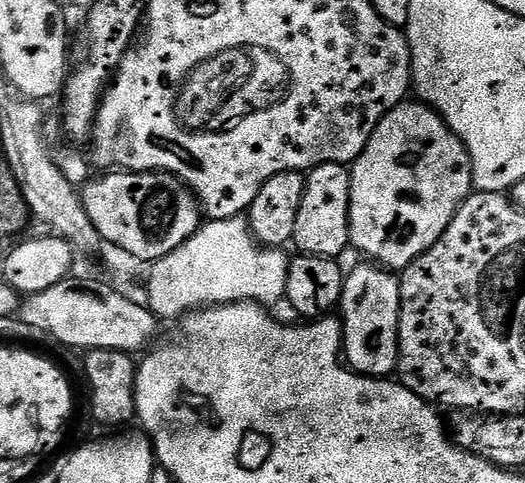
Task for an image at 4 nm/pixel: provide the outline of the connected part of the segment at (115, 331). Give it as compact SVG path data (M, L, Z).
M64 281L45 292L32 294L28 298L29 304L20 308L19 319L31 330L42 331L65 347L85 347L89 351L111 349L145 353L158 342L157 334L160 333L162 324L148 307L140 307L135 305L135 301L127 301L127 297L123 297L123 293L119 293L108 282L71 282Z

